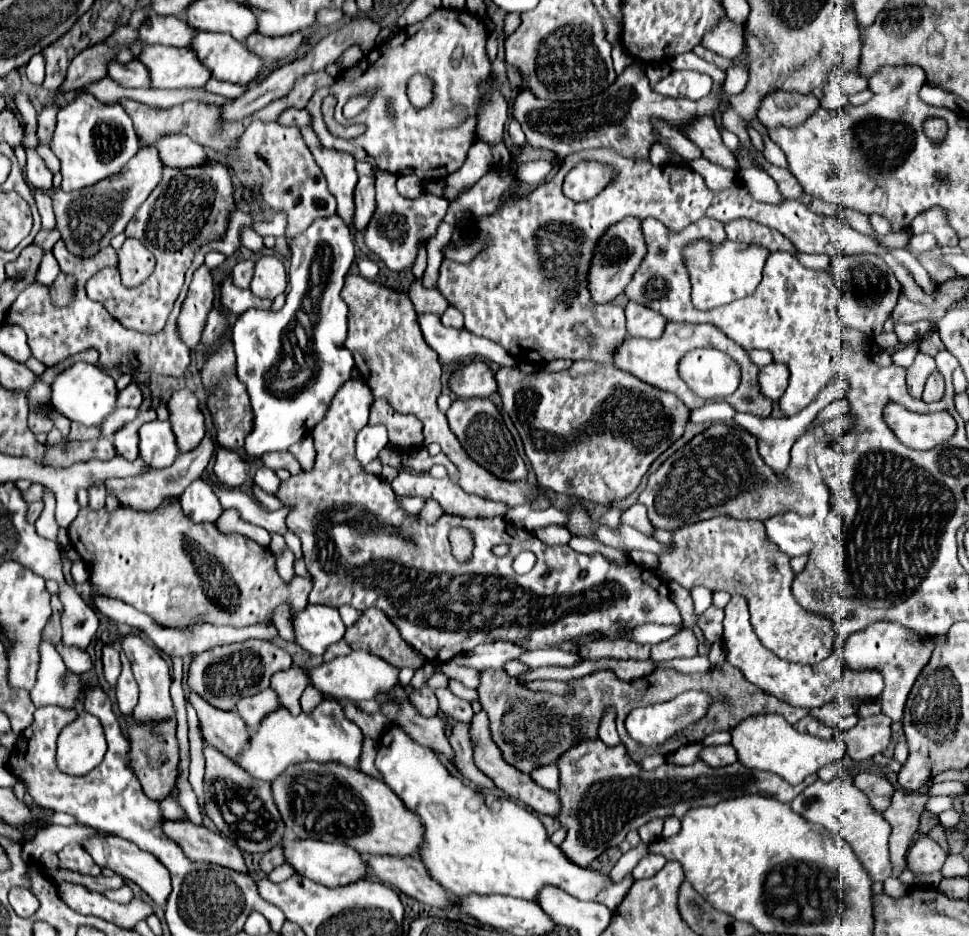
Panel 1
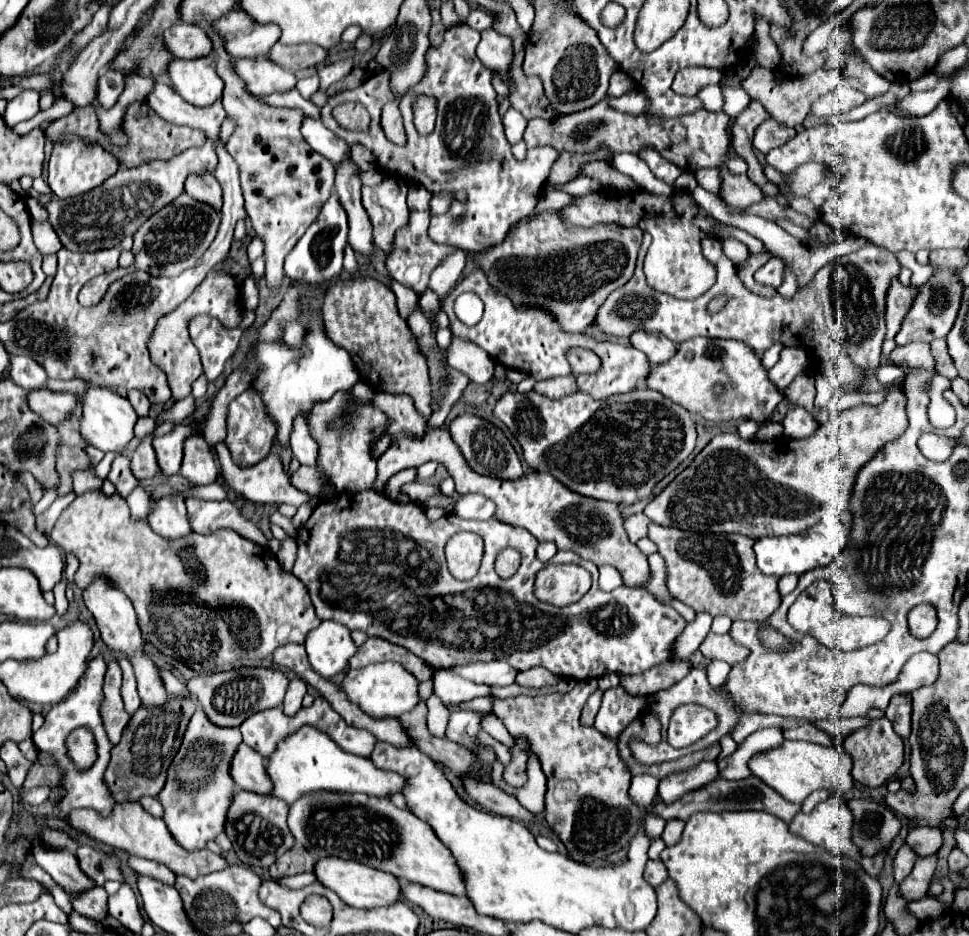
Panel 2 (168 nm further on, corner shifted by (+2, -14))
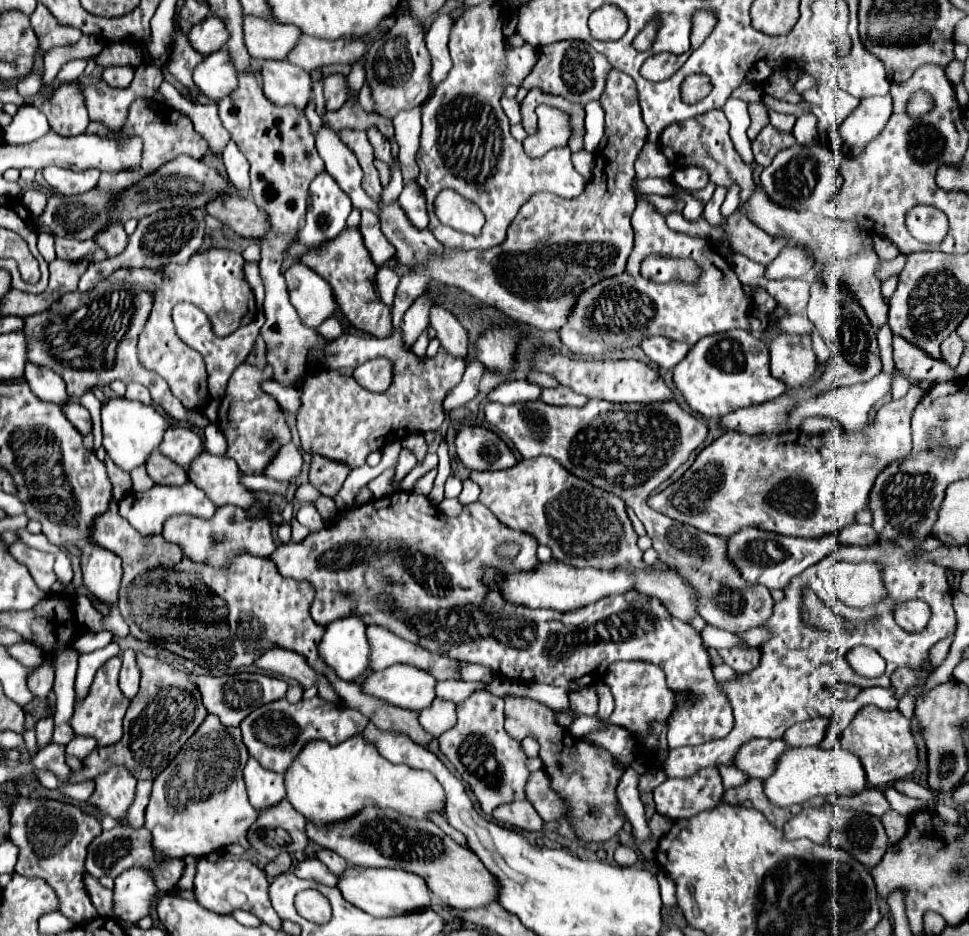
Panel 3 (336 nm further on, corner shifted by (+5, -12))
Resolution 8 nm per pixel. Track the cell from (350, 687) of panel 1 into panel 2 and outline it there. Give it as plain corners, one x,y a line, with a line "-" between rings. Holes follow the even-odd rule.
381,662
381,664
369,664
359,670
349,670
339,688
349,696
349,702
357,704
367,716
373,718
397,718
403,712
409,712
419,702
417,696
417,680
411,676
401,664
395,662

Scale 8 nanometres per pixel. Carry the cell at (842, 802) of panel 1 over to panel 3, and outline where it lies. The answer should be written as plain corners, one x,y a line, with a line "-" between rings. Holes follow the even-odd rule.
828,806
822,808
804,808
798,816
790,818
784,826
784,838
786,840
800,840
808,838
816,844
826,844
830,838
830,816
832,812
826,810

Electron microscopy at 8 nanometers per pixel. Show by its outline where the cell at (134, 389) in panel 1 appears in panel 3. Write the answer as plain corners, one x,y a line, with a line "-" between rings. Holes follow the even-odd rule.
128,384
128,388
126,388
126,398
138,400
138,402
142,402
142,404
152,404
152,398
150,398
148,388
142,386
142,384

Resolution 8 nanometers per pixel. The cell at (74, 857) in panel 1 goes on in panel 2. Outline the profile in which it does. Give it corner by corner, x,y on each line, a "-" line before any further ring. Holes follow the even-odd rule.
83,846
77,848
77,860
79,868
95,882
95,886
103,886
107,880
121,880
117,856
113,852

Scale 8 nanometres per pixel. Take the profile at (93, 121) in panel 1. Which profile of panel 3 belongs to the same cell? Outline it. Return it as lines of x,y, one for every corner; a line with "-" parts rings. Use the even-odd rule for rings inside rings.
46,166
42,170
44,180
60,194
64,196
74,196
92,190
98,184
98,170
86,170
86,172
74,172
70,168
60,168
60,166

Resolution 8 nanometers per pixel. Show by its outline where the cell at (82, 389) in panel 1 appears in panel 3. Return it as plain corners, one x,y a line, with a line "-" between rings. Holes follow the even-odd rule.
108,398
108,402
102,406
104,448
114,460
114,464
118,464
126,472
132,472
134,468
146,464
148,456
160,446
168,426
168,420
164,420
154,406
146,406
142,402
132,402
126,398

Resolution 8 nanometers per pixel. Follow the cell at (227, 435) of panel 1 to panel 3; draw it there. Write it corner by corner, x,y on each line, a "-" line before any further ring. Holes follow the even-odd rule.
250,364
238,366
228,382
226,396
218,410
218,424
228,444
226,456
234,458
244,474
264,474
266,466
274,460
274,454
278,454
278,450
292,440
280,404
260,388
260,382
270,376
270,366
266,368
266,372
260,372
256,366

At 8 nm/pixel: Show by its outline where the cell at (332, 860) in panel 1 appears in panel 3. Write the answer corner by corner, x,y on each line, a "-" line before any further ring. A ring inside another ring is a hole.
350,868
338,882
340,892
348,902
362,908
364,912
384,918
384,916
404,916
410,912
418,912
430,906
430,890
426,880
418,874
406,870
390,870
390,868

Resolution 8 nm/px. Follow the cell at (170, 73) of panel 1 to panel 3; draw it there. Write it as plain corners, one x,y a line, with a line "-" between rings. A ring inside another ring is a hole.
218,50
194,70
194,82
202,94
220,100
238,88
238,70
228,50

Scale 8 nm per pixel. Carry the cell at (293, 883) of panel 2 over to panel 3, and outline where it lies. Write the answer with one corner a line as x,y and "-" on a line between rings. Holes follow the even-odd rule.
304,858
300,862
296,862
294,866
294,874
298,878
304,878
304,880
318,880
320,884
324,886
336,886
338,884
338,878
330,874
330,870
318,860
318,858

